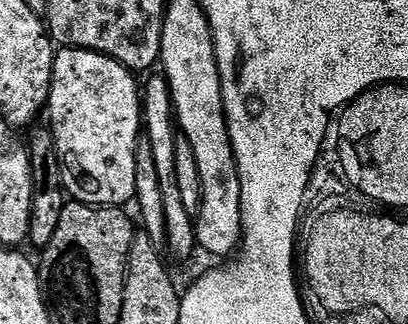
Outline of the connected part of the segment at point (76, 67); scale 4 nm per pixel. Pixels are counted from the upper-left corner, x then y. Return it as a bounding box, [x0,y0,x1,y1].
[48,48,144,206]

